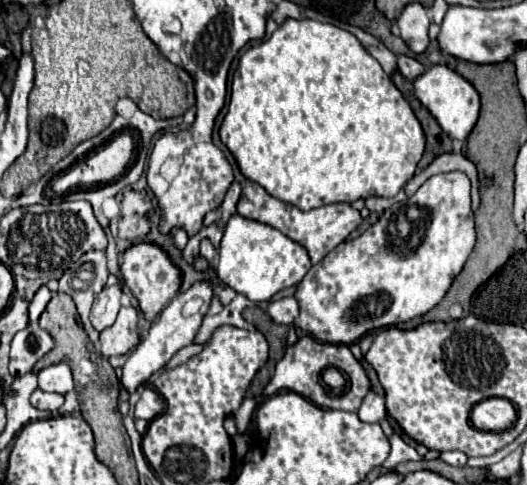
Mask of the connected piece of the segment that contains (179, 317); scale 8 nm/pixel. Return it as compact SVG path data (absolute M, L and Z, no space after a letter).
M206 279L206 281L198 281L194 283L188 291L176 295L172 299L172 303L162 311L162 315L158 317L156 323L152 323L148 335L142 339L142 343L136 347L136 351L128 357L126 365L122 367L122 385L134 393L136 387L144 381L148 381L152 377L152 373L160 371L166 361L182 347L190 345L202 325L202 317L208 313L210 309L210 301L214 297L214 291L212 291L212 283Z

